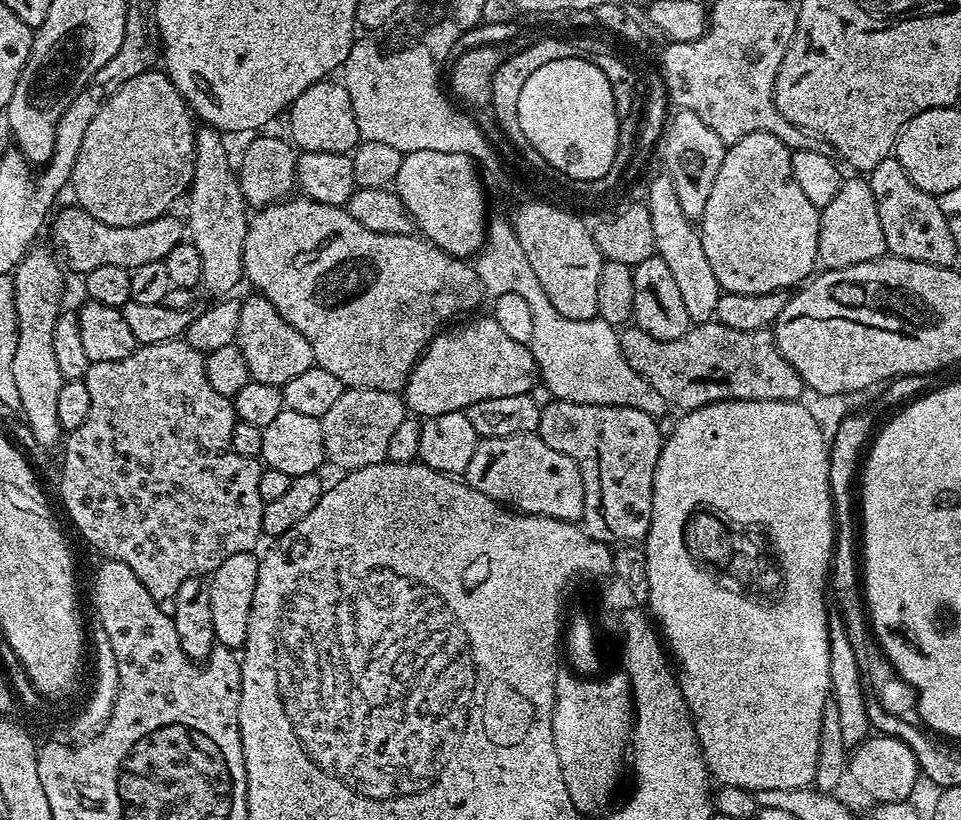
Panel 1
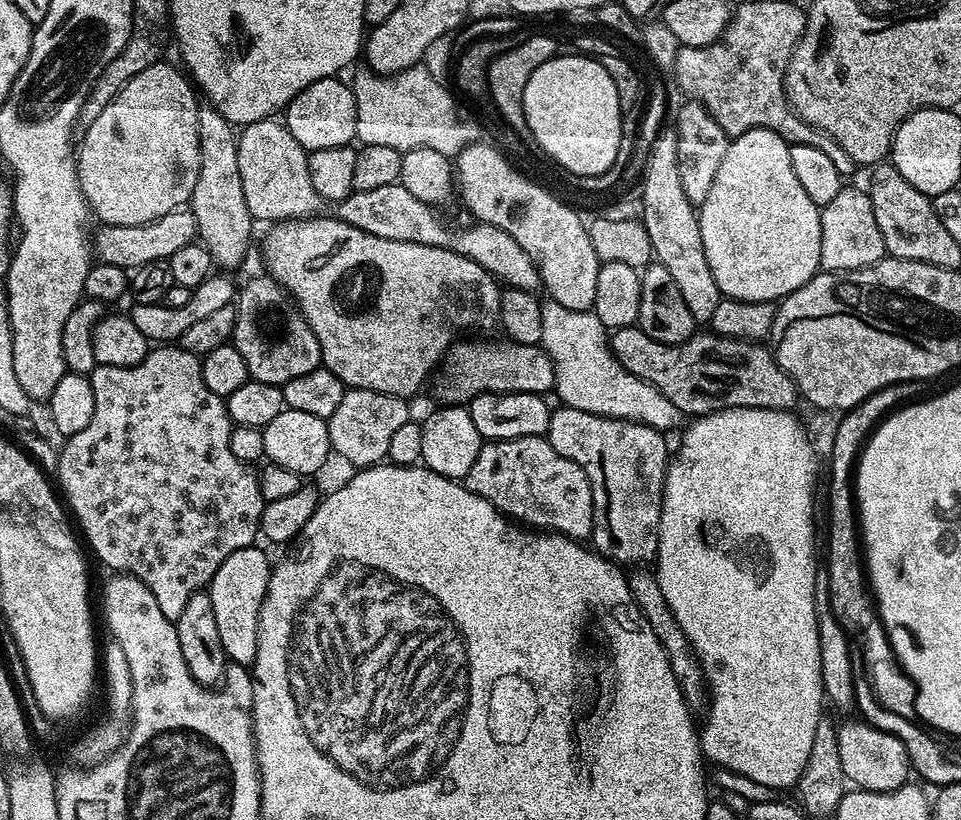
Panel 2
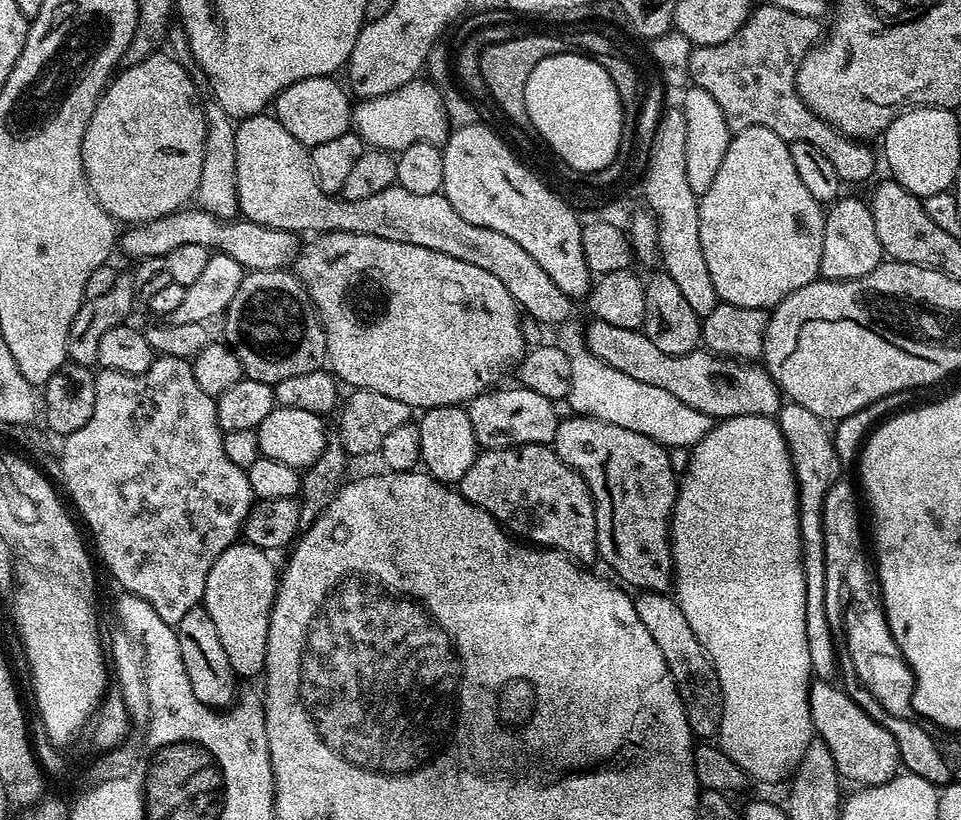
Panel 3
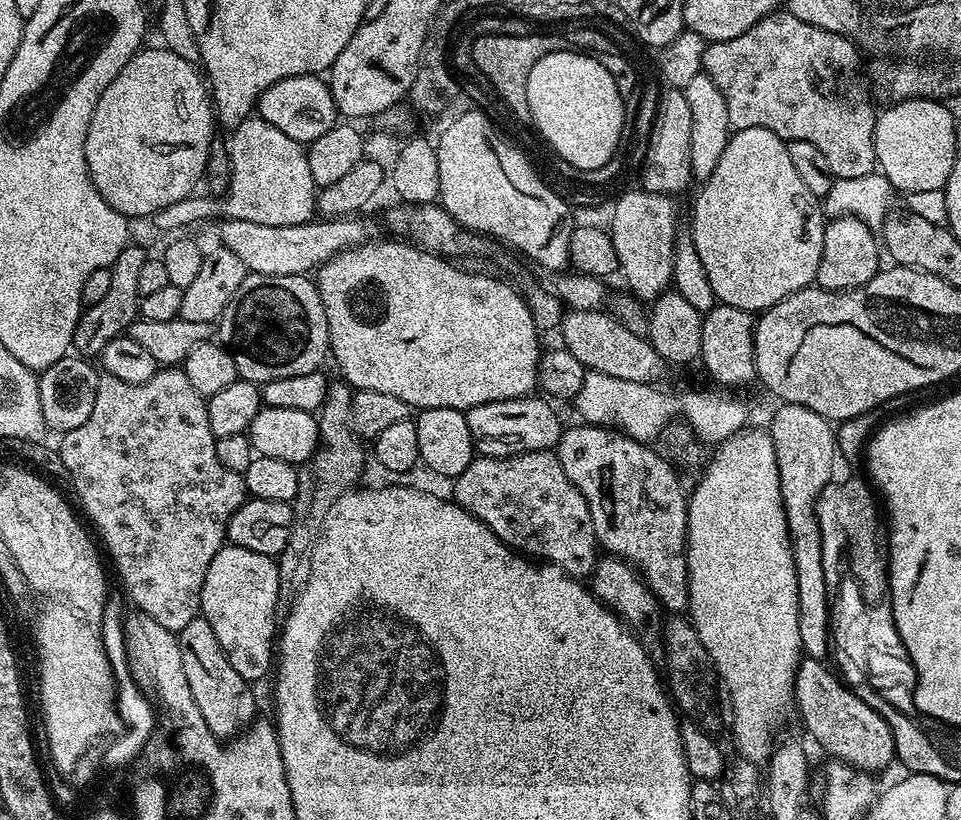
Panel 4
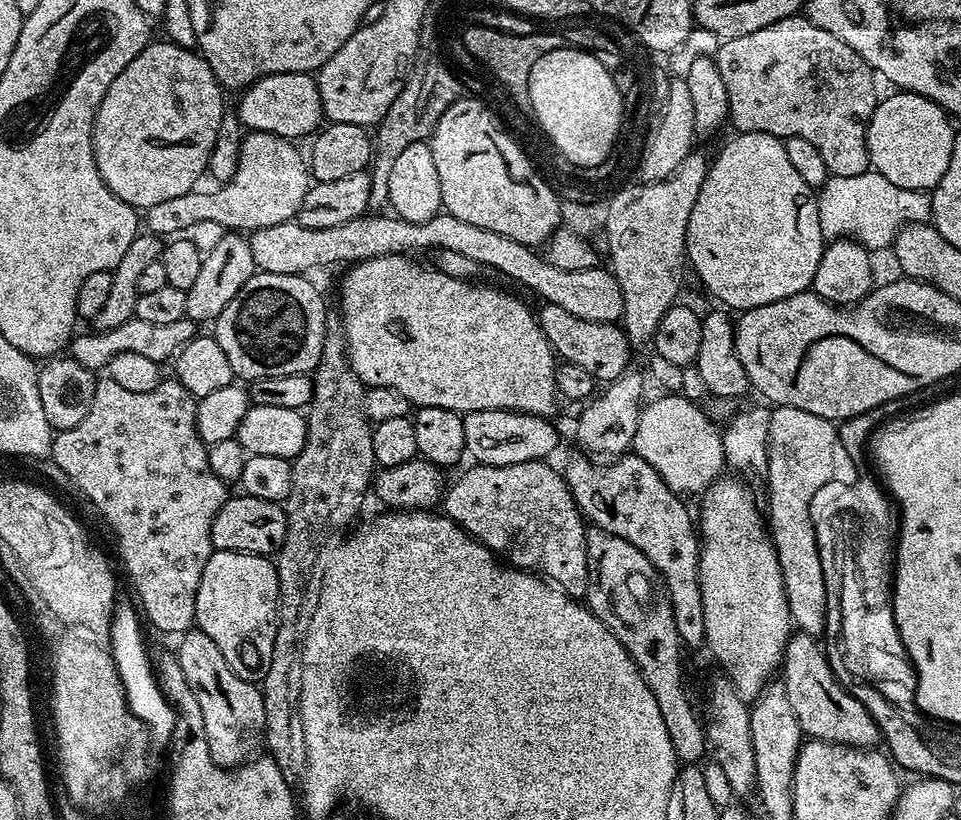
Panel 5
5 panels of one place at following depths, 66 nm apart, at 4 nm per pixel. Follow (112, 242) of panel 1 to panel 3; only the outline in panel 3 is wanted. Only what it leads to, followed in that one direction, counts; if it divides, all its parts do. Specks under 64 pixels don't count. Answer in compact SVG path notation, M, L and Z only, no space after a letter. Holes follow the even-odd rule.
M185 206L162 218L154 218L147 224L125 227L118 236L118 248L132 256L133 261L151 256L168 256L177 246L206 246L213 253L221 252L238 262L248 272L279 272L287 269L296 259L298 251L297 233L282 229L267 228L245 218L220 219L204 212L199 206ZM125 231L125 232L124 232Z

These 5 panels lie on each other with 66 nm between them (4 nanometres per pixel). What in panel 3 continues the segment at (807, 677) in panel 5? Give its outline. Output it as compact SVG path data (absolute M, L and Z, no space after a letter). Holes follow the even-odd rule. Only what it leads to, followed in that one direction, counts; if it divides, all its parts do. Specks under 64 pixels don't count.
M817 679L808 690L808 701L815 735L830 746L830 754L834 754L834 762L845 781L869 786L886 783L897 776L901 762L894 738L850 699L843 687L835 688L827 679Z

